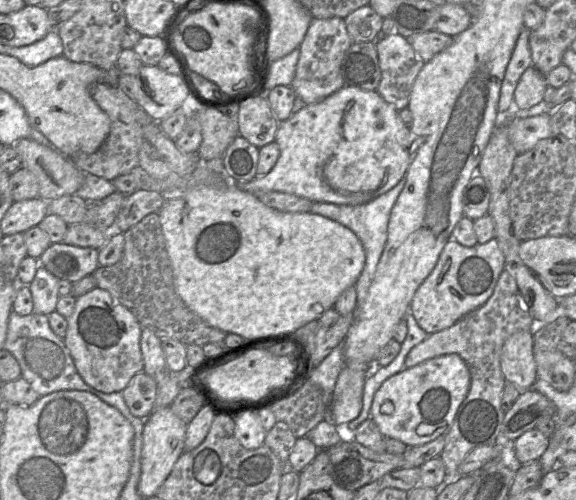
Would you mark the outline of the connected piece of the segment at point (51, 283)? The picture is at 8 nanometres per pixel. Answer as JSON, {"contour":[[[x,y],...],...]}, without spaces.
{"contour":[[[39,266],[34,279],[28,285],[34,305],[34,313],[49,315],[56,311],[59,299],[59,280],[45,267]]]}

